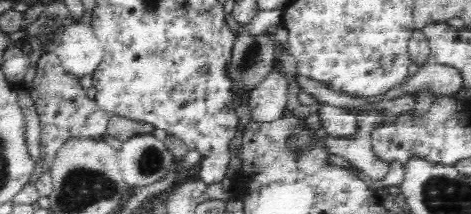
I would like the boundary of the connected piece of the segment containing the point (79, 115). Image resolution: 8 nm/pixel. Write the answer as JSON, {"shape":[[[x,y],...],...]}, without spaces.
{"shape":[[[55,51],[43,53],[35,64],[37,73],[30,85],[30,97],[34,101],[41,124],[40,153],[43,174],[35,184],[39,196],[50,196],[53,191],[53,180],[49,174],[56,152],[63,142],[72,135],[82,138],[101,138],[107,133],[110,115],[104,112],[95,99],[87,97],[87,89],[79,83],[79,78],[66,74]]]}

